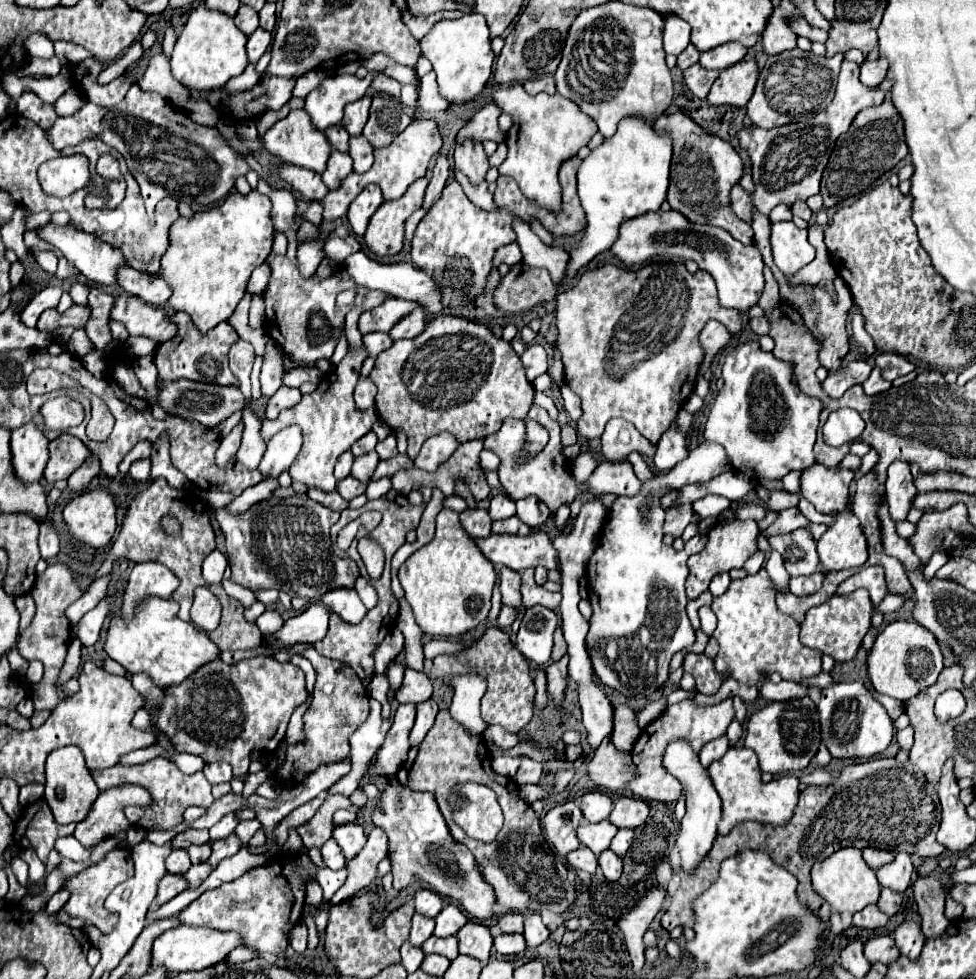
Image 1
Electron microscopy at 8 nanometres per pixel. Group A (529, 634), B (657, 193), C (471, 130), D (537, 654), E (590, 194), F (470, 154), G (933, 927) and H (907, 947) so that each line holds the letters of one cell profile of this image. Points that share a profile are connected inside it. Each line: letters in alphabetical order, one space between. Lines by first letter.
A D
B E
C
F
G
H

